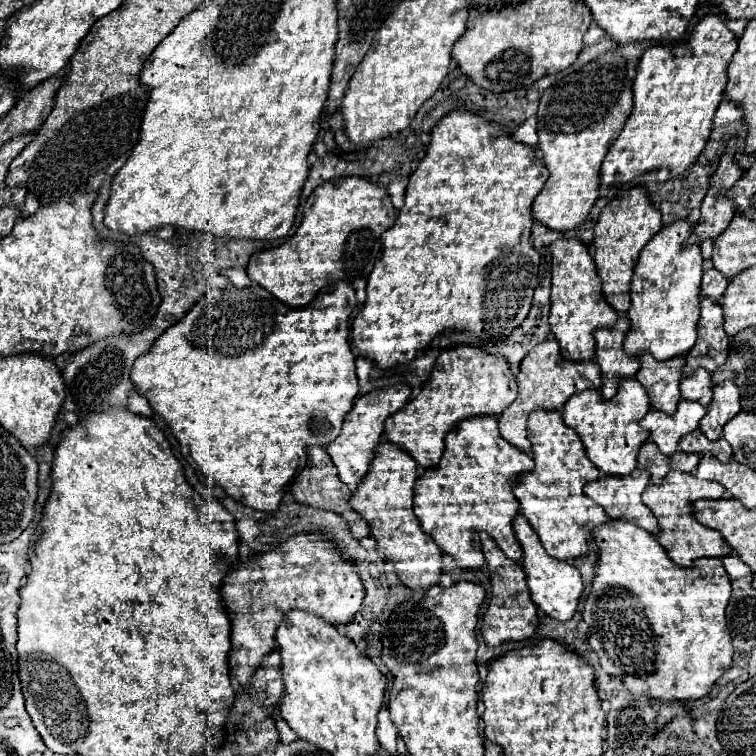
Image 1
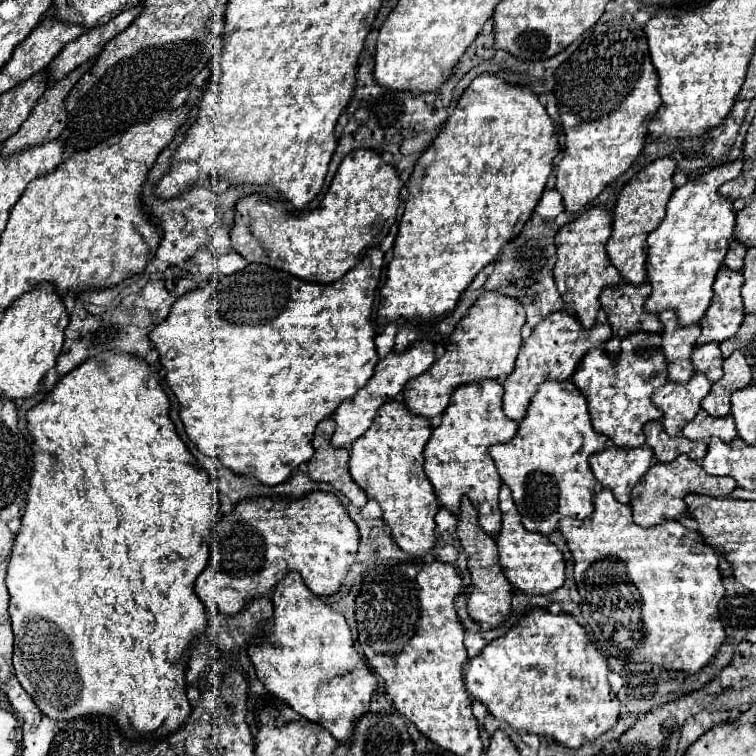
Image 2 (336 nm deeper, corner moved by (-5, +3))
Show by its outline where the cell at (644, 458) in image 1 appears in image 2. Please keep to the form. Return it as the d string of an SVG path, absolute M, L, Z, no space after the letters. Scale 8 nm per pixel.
M653 421L653 423L647 423L645 429L645 439L647 439L647 445L653 449L655 457L659 463L671 463L677 459L679 455L679 439L675 437L669 437L665 431L663 431L663 425L659 421Z

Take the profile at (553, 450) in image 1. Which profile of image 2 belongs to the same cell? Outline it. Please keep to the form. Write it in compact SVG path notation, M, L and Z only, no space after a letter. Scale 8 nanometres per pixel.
M545 381L531 399L517 435L507 443L491 445L489 453L513 493L521 523L529 531L551 535L563 517L585 519L593 513L597 479L589 469L589 457L603 447L607 437L593 431L583 393L571 381Z

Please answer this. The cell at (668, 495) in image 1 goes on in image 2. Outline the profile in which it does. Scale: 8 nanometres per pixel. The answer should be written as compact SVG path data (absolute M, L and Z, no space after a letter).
M679 455L673 463L655 463L643 479L631 491L631 509L633 521L641 527L655 527L663 523L663 519L679 519L687 513L685 495L687 493L703 493L711 497L729 497L737 487L731 477L713 477L703 471L697 461L691 461L687 455Z

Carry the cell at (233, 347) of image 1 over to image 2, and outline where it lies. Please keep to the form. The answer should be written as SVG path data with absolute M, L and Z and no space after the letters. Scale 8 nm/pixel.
M371 247L365 253L367 255L363 257L363 261L359 265L355 265L355 269L347 271L345 277L339 279L339 287L337 285L307 283L307 281L301 281L301 279L291 277L291 275L279 275L281 271L277 271L273 267L252 263L242 271L229 275L229 277L221 277L217 281L209 281L209 283L201 285L199 289L195 289L199 293L187 293L187 295L179 297L179 301L173 303L173 309L171 309L169 317L163 321L163 325L153 329L151 341L153 341L153 347L159 351L161 367L167 371L167 383L171 385L171 389L173 389L179 405L181 405L179 417L185 425L187 437L197 445L197 449L203 455L215 457L233 473L255 477L259 483L265 483L265 485L283 483L285 479L289 479L293 475L293 471L301 463L305 463L313 457L311 439L313 439L317 423L331 417L335 413L335 409L341 405L341 401L351 399L365 385L365 381L373 375L373 369L379 361L375 345L373 345L375 329L369 323L369 317L371 317L373 301L375 301L375 289L377 289L379 279L381 279L383 253L379 247Z

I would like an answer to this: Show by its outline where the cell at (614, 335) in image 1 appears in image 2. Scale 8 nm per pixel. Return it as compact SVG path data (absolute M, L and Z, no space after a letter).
M645 281L641 285L629 285L621 283L617 287L607 287L601 293L601 307L607 313L607 321L611 325L613 337L607 343L607 355L611 359L617 359L619 355L619 343L633 331L653 331L661 333L663 325L657 317L647 315L643 311L643 305L651 293L651 285Z

